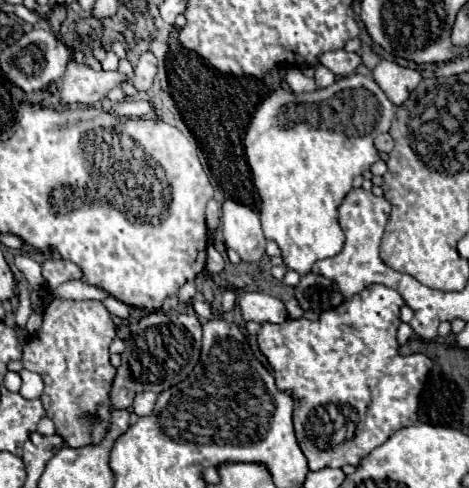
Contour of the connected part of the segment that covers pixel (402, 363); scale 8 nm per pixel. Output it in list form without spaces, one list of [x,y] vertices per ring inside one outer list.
[[[374,284],[374,286],[368,286],[366,290],[362,290],[360,294],[356,294],[354,298],[344,300],[340,306],[322,312],[318,320],[306,320],[306,318],[294,320],[294,318],[288,318],[282,324],[272,324],[272,322],[262,322],[260,324],[260,332],[256,336],[258,338],[258,346],[260,346],[262,354],[266,356],[268,364],[274,370],[276,386],[294,400],[294,430],[296,430],[298,444],[300,444],[304,456],[308,458],[310,470],[322,470],[322,468],[328,468],[328,466],[330,468],[342,468],[344,464],[358,464],[374,448],[382,446],[396,430],[416,424],[416,420],[418,420],[418,414],[416,414],[418,412],[418,396],[420,396],[420,390],[424,388],[428,370],[432,368],[432,360],[426,354],[412,354],[412,356],[400,356],[398,354],[396,330],[400,326],[400,306],[402,304],[404,304],[404,300],[396,290],[392,290],[388,286],[382,286],[382,284]]]

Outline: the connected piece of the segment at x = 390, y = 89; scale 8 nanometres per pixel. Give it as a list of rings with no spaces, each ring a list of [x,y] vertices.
[[[380,60],[372,70],[372,76],[378,82],[378,86],[386,90],[386,96],[394,104],[402,104],[410,96],[410,90],[414,90],[414,86],[418,86],[418,82],[422,80],[418,70],[400,66],[390,60]]]

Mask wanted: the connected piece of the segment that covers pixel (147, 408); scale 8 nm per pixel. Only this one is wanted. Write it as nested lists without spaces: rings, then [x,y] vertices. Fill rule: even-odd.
[[[140,392],[140,394],[136,394],[136,398],[134,398],[132,410],[134,410],[138,416],[150,416],[150,414],[154,412],[154,404],[156,404],[156,394],[154,394],[154,392]]]

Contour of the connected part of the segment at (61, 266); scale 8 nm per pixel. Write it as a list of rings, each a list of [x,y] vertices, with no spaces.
[[[46,260],[42,264],[44,270],[44,278],[48,280],[48,288],[50,292],[54,292],[62,282],[68,282],[70,278],[80,278],[82,272],[78,270],[78,266],[74,266],[72,262],[66,260]]]

